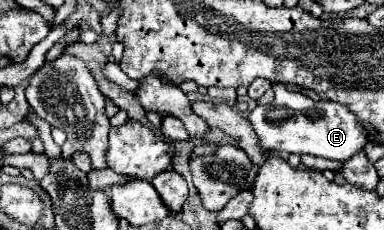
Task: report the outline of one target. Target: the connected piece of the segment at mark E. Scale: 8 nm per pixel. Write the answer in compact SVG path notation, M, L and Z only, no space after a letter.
M281 84L273 86L275 98L267 106L255 106L249 114L247 120L251 122L259 146L265 152L279 154L279 152L289 152L289 154L313 154L321 158L331 158L331 160L347 160L355 152L359 152L367 144L367 134L363 126L355 120L355 116L337 102L313 102L301 92L291 92Z

